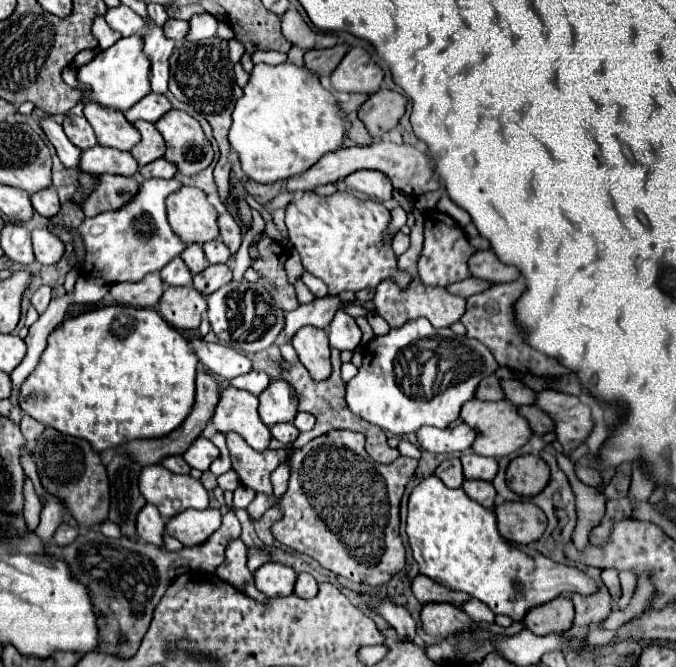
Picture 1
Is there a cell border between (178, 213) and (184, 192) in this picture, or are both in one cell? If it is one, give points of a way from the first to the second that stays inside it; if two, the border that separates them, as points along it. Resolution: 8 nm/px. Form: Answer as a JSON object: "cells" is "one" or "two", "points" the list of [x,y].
{"cells":"one","points":[[182,203]]}

